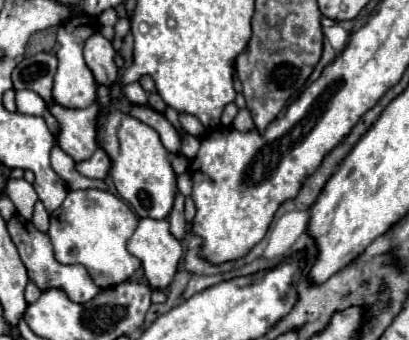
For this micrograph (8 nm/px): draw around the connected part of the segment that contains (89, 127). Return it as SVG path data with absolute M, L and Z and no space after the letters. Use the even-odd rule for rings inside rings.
M49 103L51 115L57 119L61 131L57 135L57 145L75 161L85 161L97 151L95 135L95 119L99 113L97 103L85 107L85 109L65 109L57 103Z

